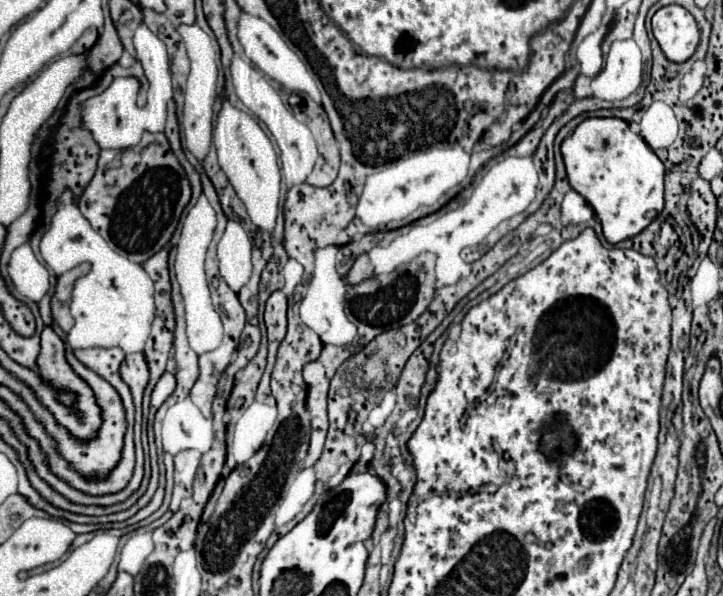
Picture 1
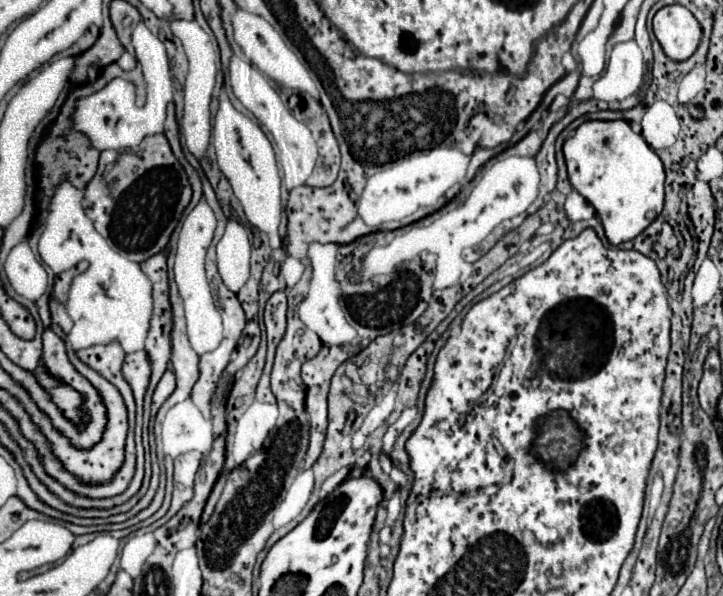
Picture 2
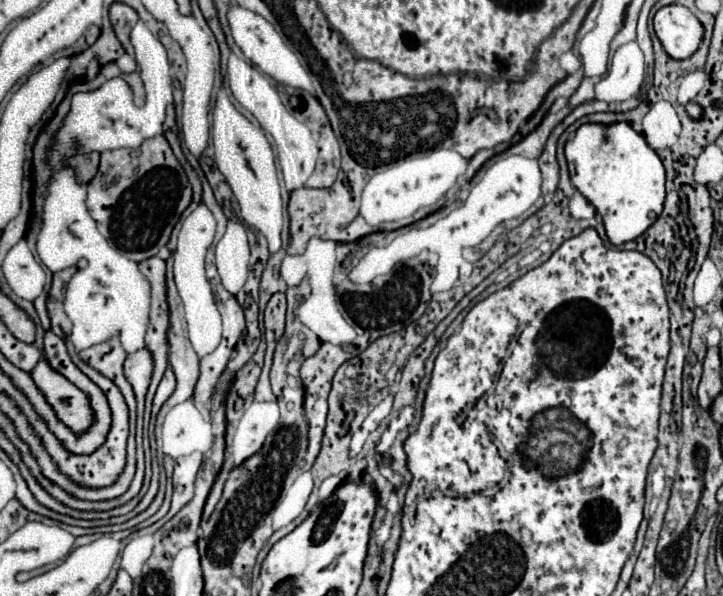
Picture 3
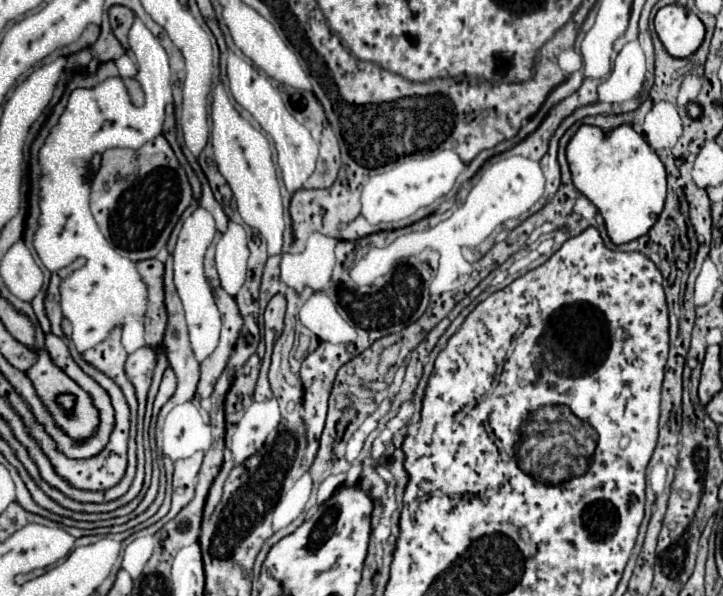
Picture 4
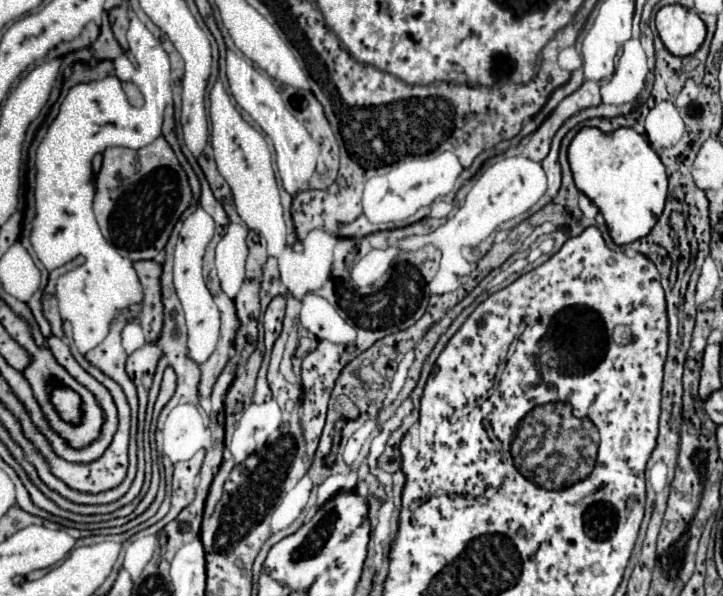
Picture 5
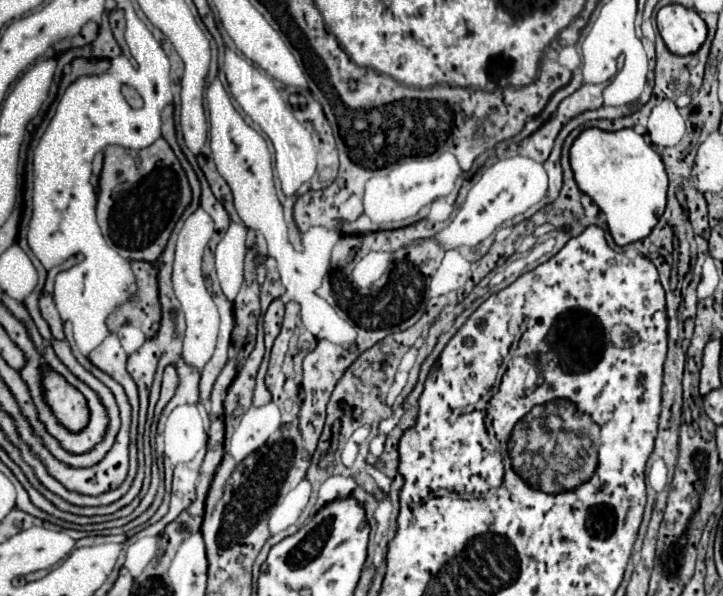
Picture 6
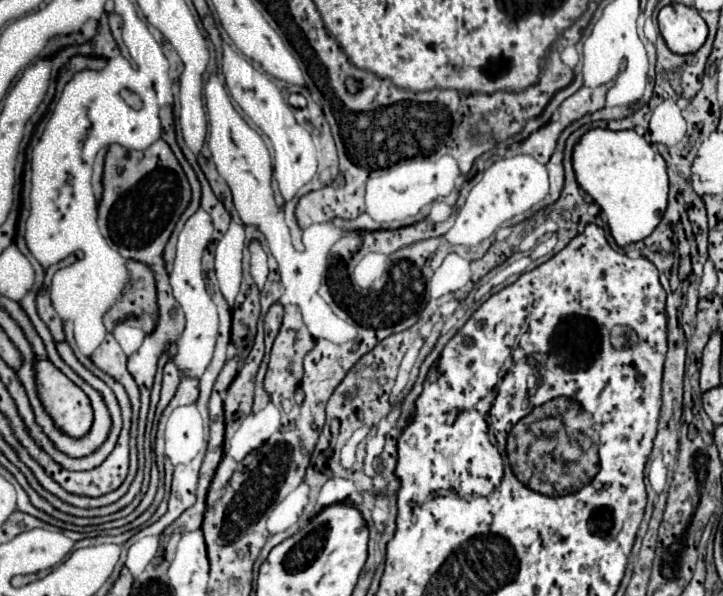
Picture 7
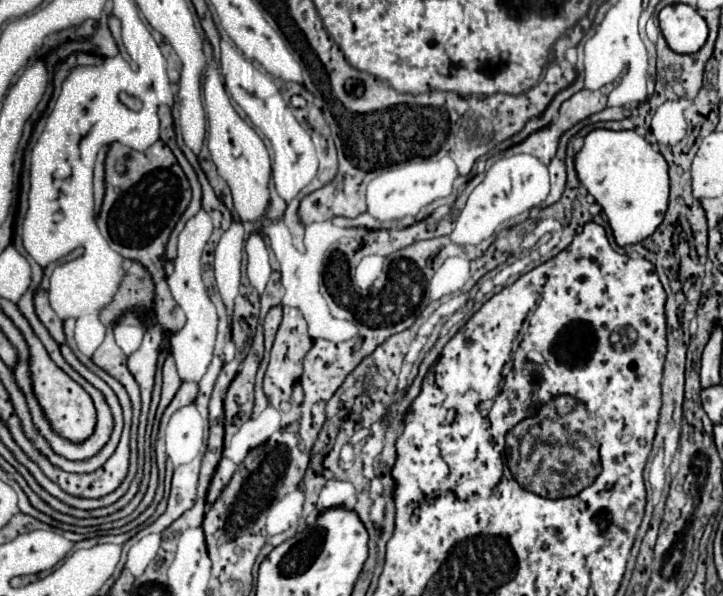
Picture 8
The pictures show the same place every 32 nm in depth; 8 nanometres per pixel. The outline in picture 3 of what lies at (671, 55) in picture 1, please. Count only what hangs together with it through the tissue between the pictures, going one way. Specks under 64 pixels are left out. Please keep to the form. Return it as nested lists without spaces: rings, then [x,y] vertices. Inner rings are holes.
[[[680,4],[660,8],[654,16],[654,30],[664,50],[676,60],[692,56],[704,36],[700,20]]]

